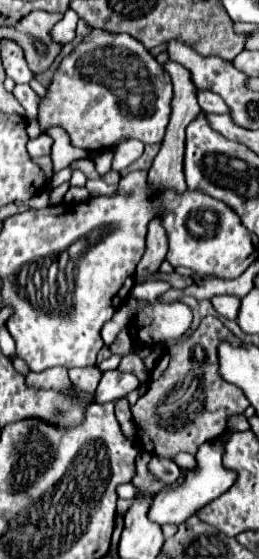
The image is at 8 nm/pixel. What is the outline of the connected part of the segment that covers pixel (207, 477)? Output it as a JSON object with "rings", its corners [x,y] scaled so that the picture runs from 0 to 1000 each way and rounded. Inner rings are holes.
{"rings":[[[857,787],[788,791],[757,809],[757,834],[741,841],[710,844],[710,862],[664,877],[618,880],[595,891],[587,916],[571,916],[571,923],[610,937],[703,937],[734,923],[749,923],[764,912],[780,912],[795,902],[834,894],[842,887],[857,887],[911,862],[911,844],[896,844],[888,837],[865,837],[857,812],[865,812]]]}

